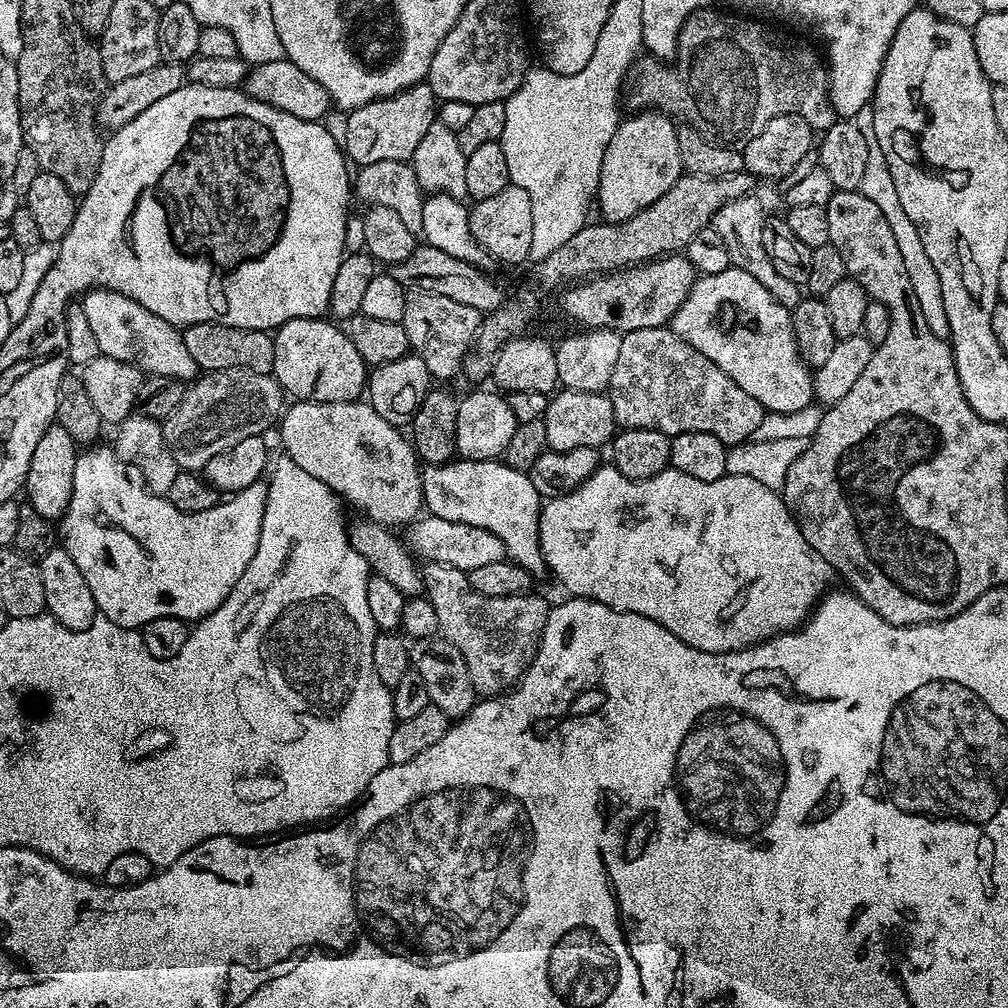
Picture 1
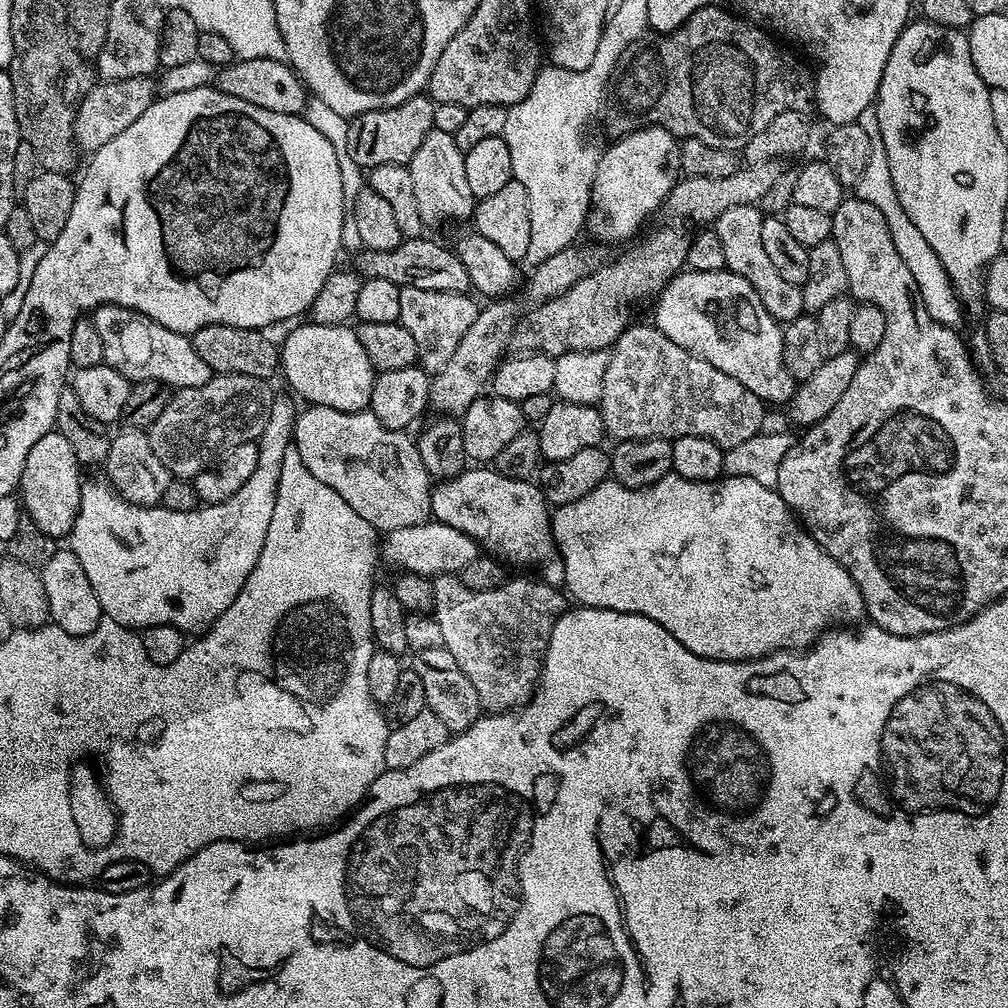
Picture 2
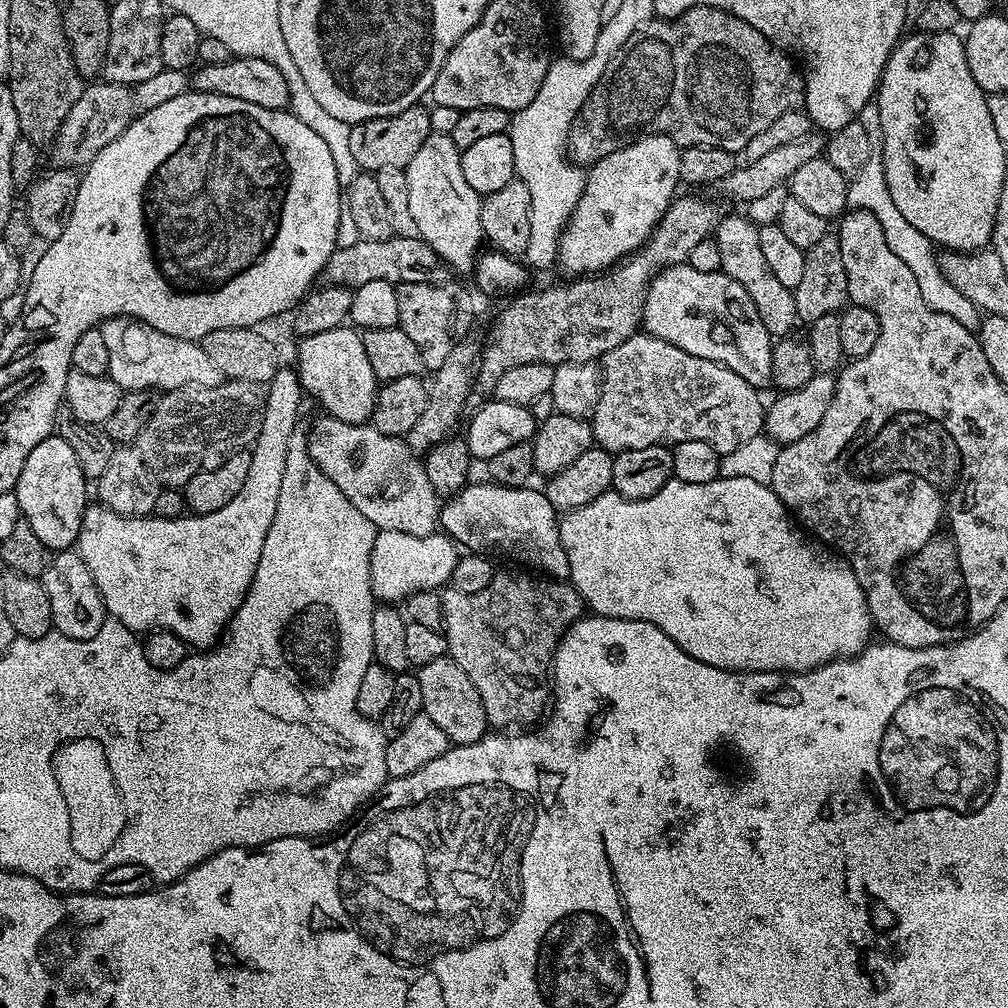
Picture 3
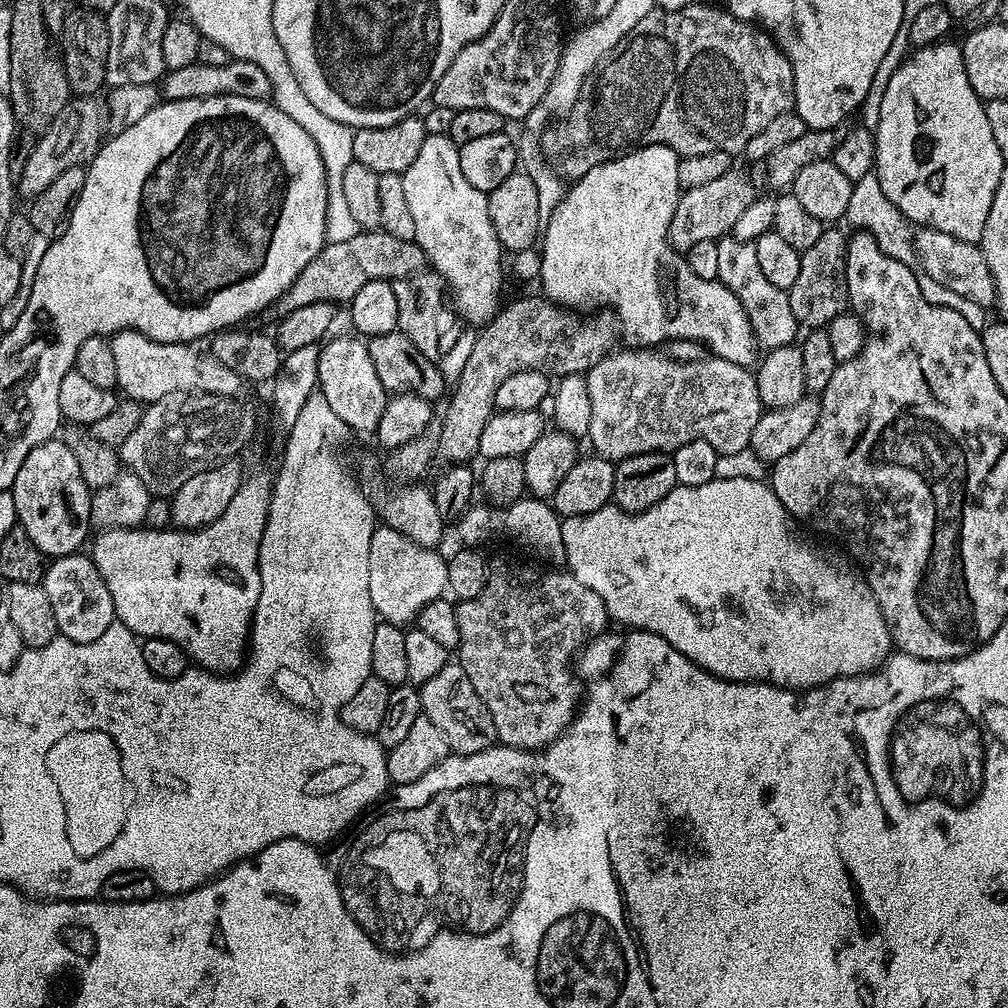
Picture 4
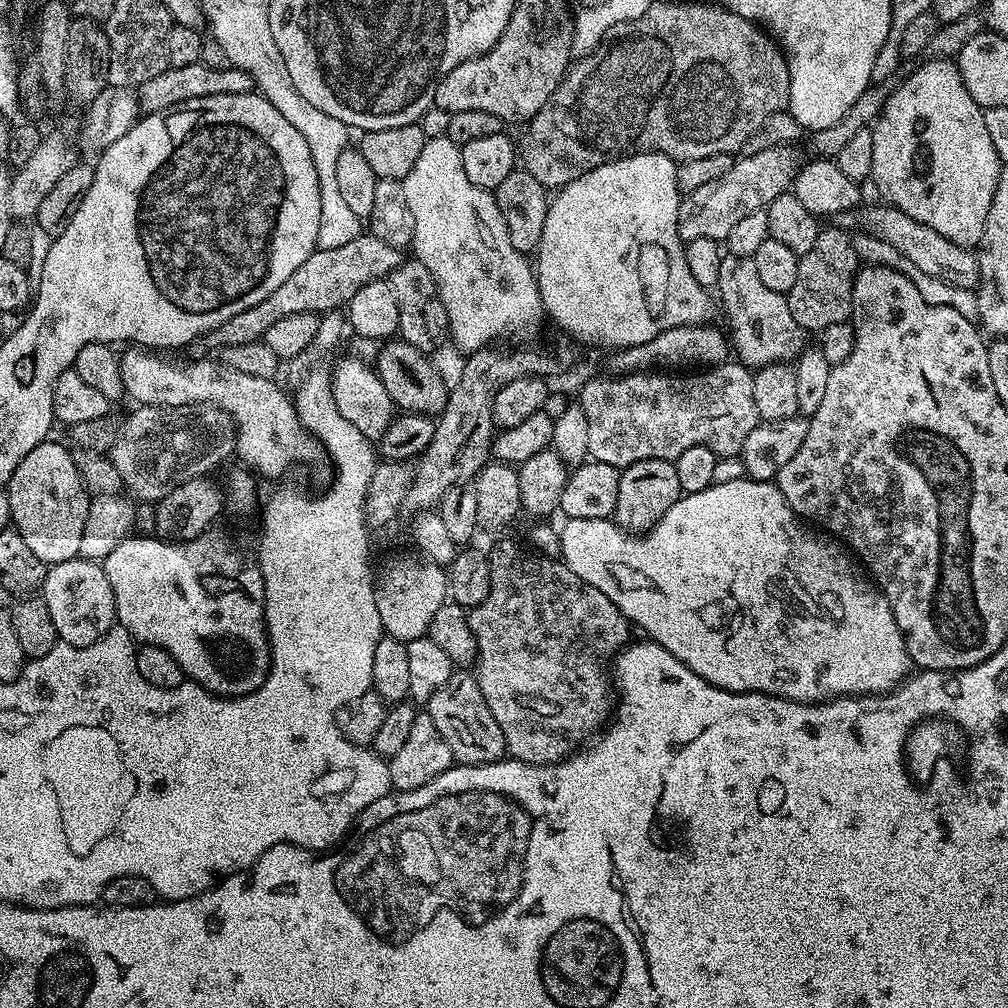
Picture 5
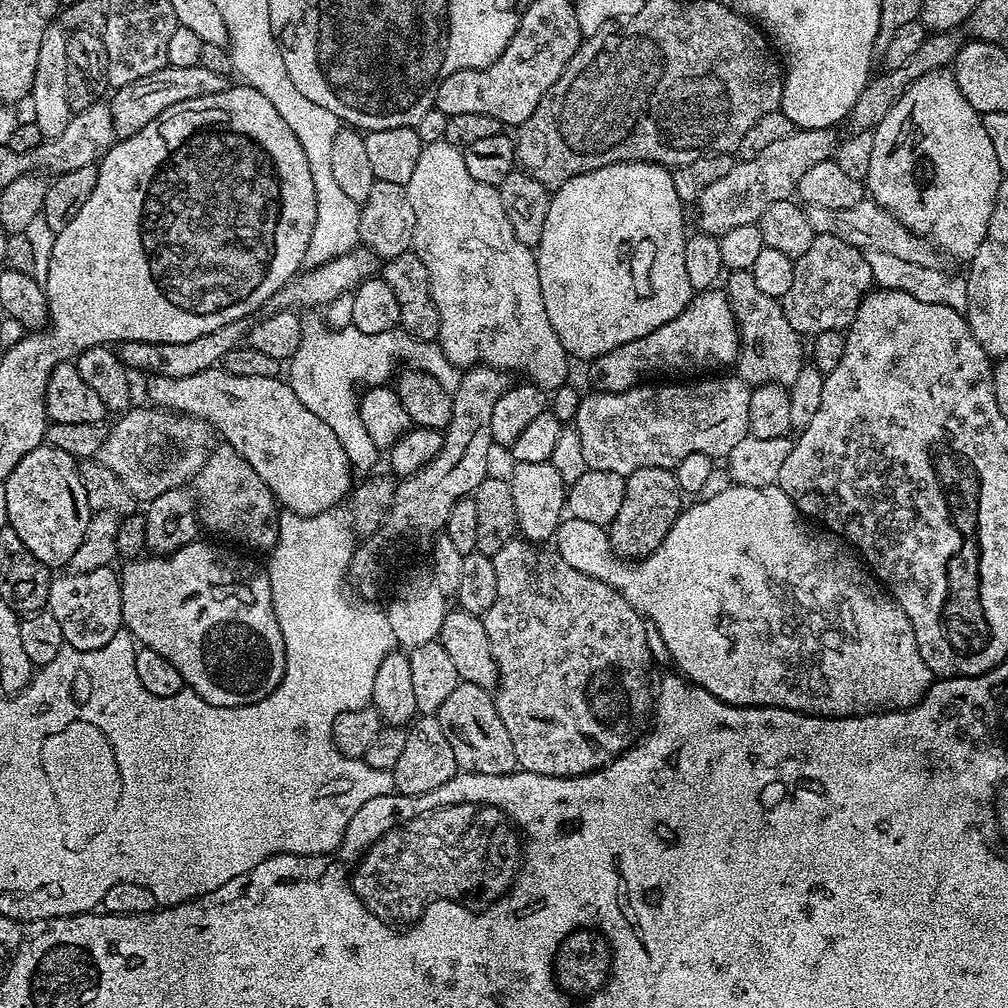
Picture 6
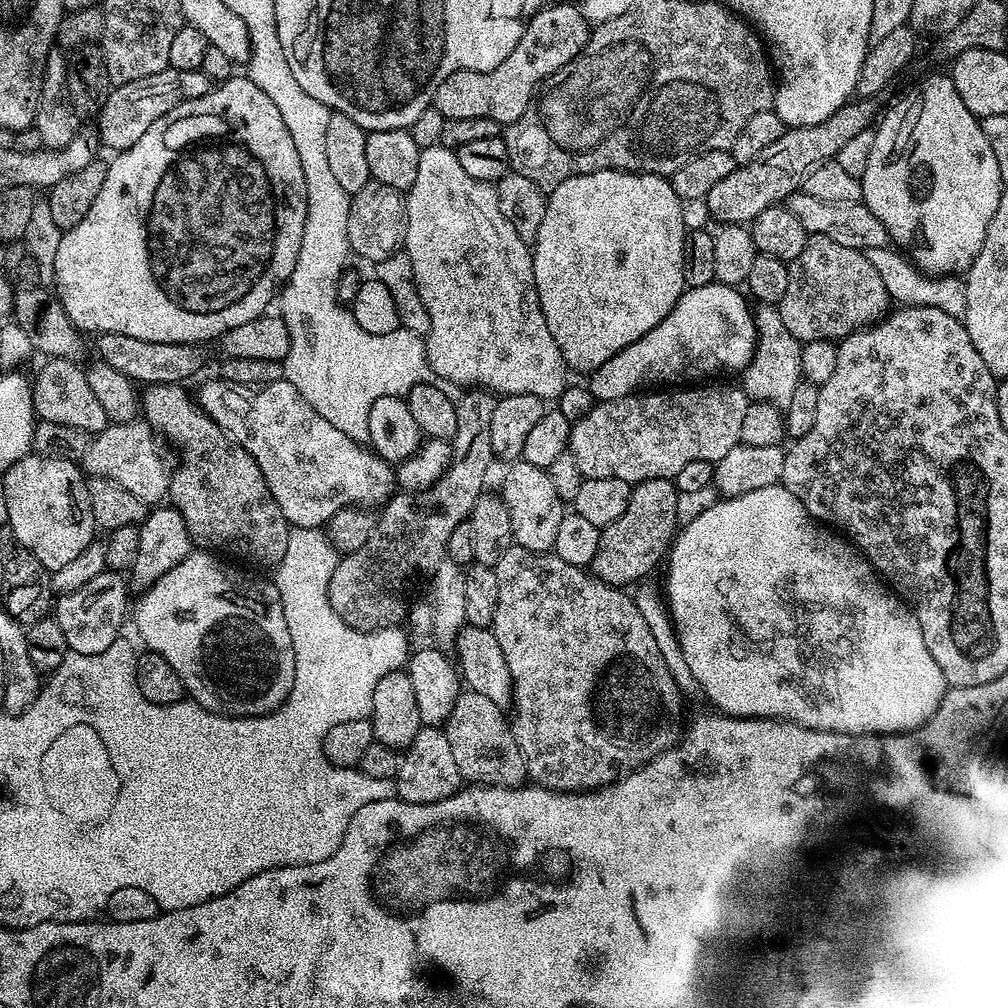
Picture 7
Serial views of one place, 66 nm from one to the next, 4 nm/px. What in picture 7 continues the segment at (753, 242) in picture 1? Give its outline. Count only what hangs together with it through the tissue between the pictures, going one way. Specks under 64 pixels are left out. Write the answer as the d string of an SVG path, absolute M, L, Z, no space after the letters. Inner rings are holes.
M757 303L754 308L756 321L756 349L750 362L742 370L742 387L744 393L752 400L765 400L775 408L783 410L790 406L790 398L794 395L794 386L801 380L802 341L794 338L790 330L786 330L786 322L782 322L779 307L774 304Z

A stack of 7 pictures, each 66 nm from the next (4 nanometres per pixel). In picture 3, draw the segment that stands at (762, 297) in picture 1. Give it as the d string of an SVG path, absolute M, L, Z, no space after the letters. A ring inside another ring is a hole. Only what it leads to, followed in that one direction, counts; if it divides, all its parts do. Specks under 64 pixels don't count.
M687 263L671 264L657 272L646 289L642 328L647 335L662 338L686 350L686 354L694 354L698 358L706 358L734 370L738 378L746 378L746 382L758 390L764 390L764 387L772 384L774 338L766 326L762 326L762 318L758 318L758 310L754 302L750 302L750 294L746 294L738 282L734 282L722 271L702 274L702 270L694 270Z

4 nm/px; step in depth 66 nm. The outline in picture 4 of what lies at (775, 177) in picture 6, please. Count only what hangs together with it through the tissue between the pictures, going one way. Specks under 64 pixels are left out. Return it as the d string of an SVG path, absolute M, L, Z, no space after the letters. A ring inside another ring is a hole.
M739 170L722 174L707 186L694 186L683 189L680 201L674 210L674 218L670 218L668 227L668 243L675 252L686 254L694 242L717 241L733 231L738 218L746 208L758 197L758 191Z

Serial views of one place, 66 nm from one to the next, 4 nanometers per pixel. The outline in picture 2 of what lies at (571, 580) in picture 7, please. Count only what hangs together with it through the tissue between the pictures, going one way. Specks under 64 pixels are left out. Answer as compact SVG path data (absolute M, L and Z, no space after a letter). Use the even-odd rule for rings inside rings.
M445 574L431 581L431 611L442 630L442 646L454 654L458 666L462 666L462 674L466 674L474 690L478 690L480 707L485 713L515 710L528 702L536 690L544 665L544 652L550 642L553 619L566 611L566 596L561 589L551 588L543 579L532 579L536 580L508 578L494 590L485 592L470 590L456 574Z

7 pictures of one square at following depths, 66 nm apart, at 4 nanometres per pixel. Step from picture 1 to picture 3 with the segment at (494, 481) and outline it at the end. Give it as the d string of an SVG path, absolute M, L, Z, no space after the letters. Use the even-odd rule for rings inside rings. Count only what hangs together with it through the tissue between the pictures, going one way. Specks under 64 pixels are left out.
M469 482L455 496L449 496L443 501L439 523L443 535L455 540L461 549L469 553L492 558L495 557L495 552L501 552L502 555L517 560L520 563L517 565L527 566L532 570L544 568L545 577L567 581L570 577L570 558L566 558L566 550L560 537L560 516L556 508L550 506L550 498L546 498L546 494L539 487L511 488L491 482L483 483Z

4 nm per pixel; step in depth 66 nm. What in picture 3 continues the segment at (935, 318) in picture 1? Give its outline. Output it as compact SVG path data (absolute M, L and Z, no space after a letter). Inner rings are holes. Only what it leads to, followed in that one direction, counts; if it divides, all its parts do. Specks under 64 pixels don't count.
M872 155L866 161L866 166L862 166L862 170L858 170L858 174L849 179L848 208L861 208L874 214L874 218L878 218L878 222L882 226L882 234L886 234L886 246L890 246L890 250L894 250L894 254L898 254L898 258L902 258L902 262L906 262L906 267L918 281L918 290L922 294L926 306L930 306L930 310L950 314L954 318L954 322L962 322L962 326L966 326L966 330L979 333L982 319L980 309L974 306L974 302L970 302L970 298L966 298L966 294L958 294L958 290L954 290L954 286L950 286L950 282L946 282L932 241L926 238L926 234L922 234L922 230L910 226L910 222L906 222L906 217L900 213L898 206L894 206L894 202L890 198L890 186L886 186L883 155Z

